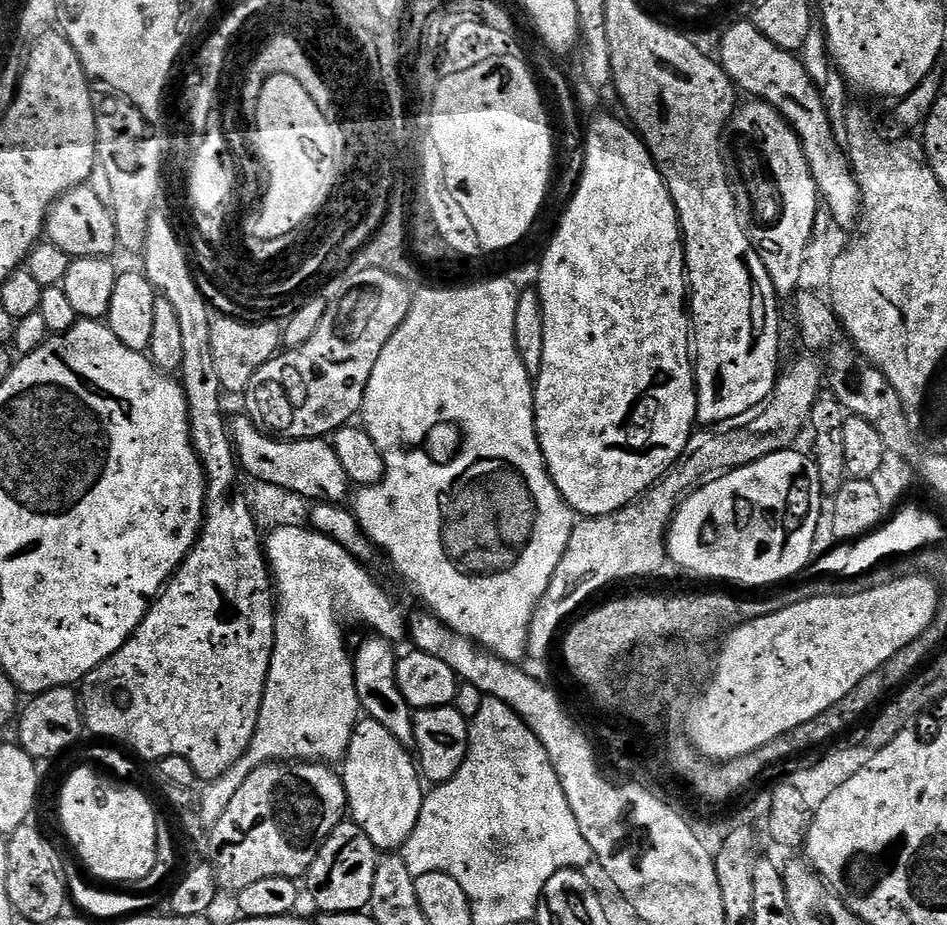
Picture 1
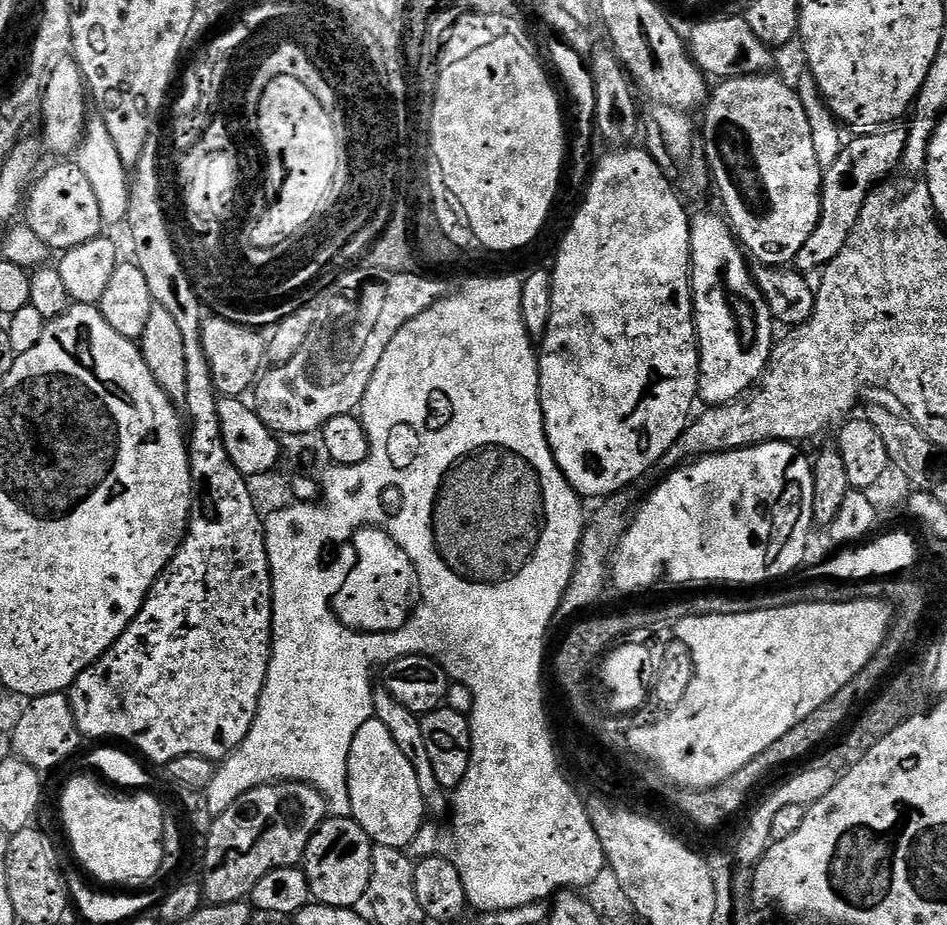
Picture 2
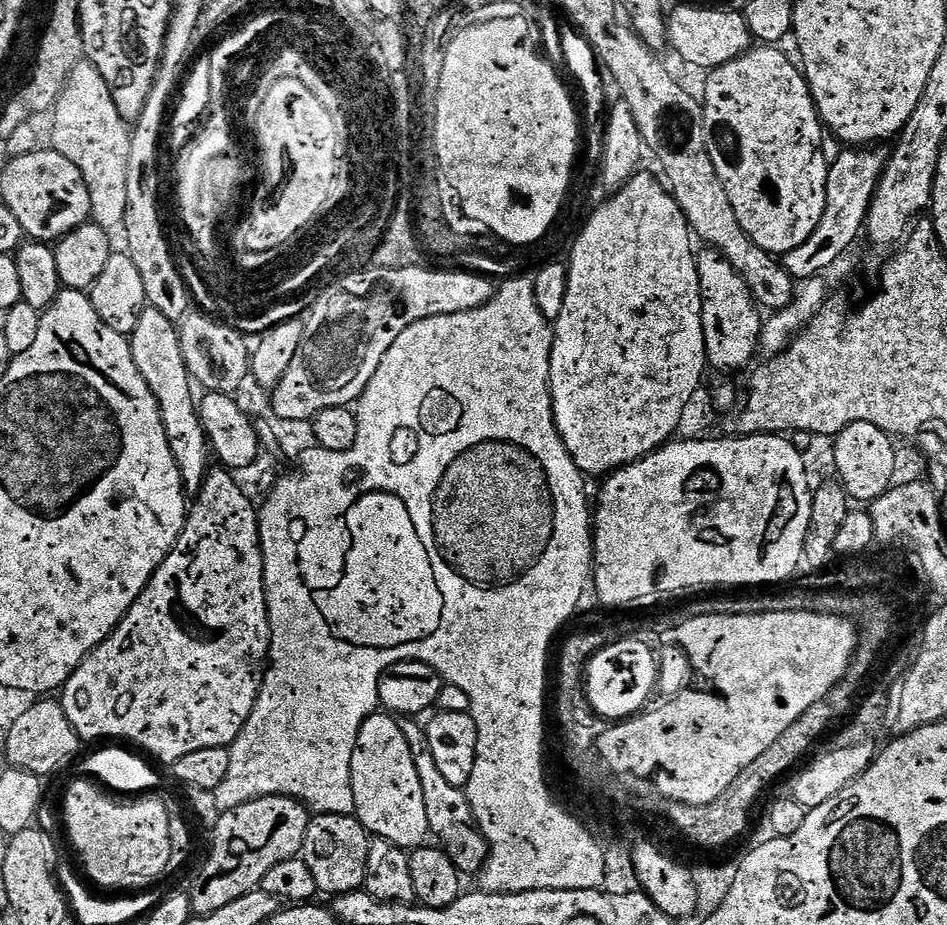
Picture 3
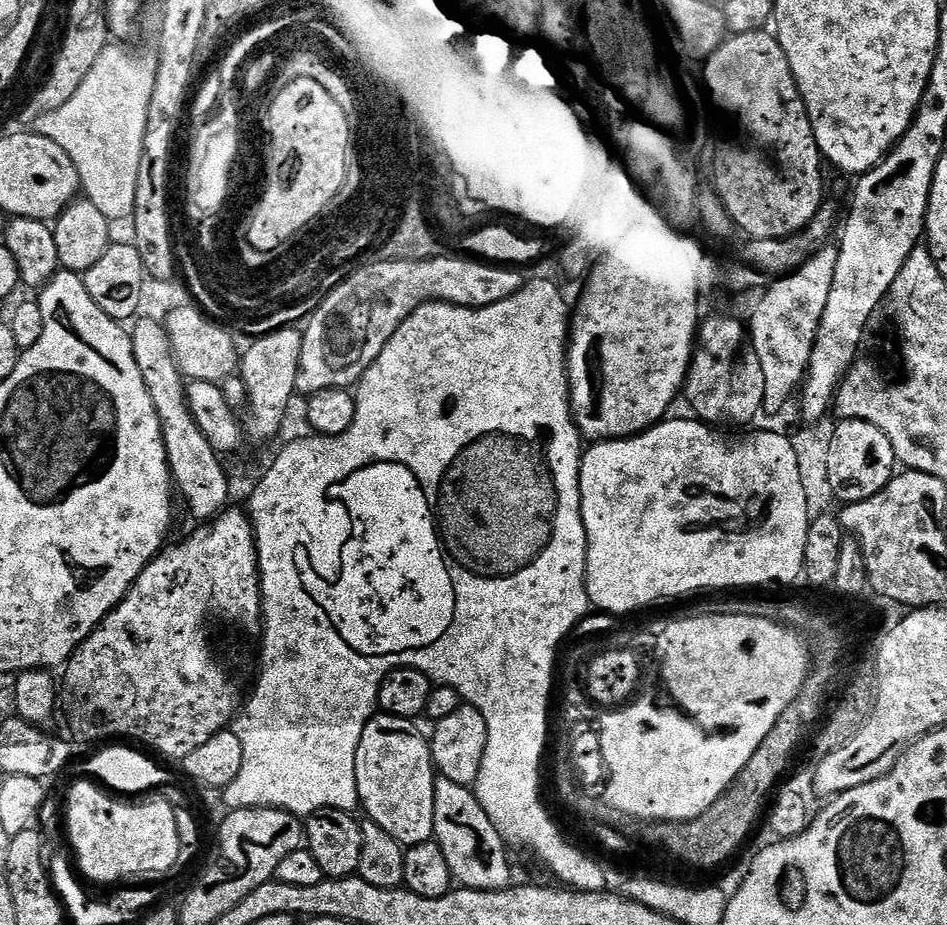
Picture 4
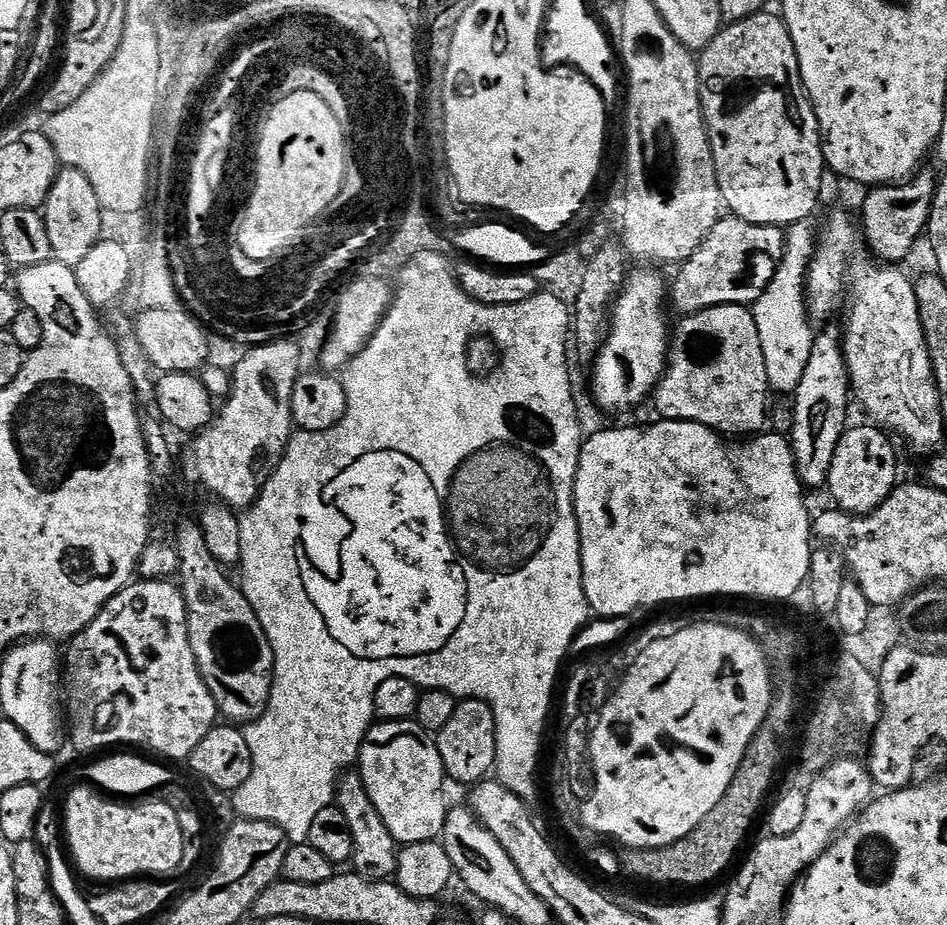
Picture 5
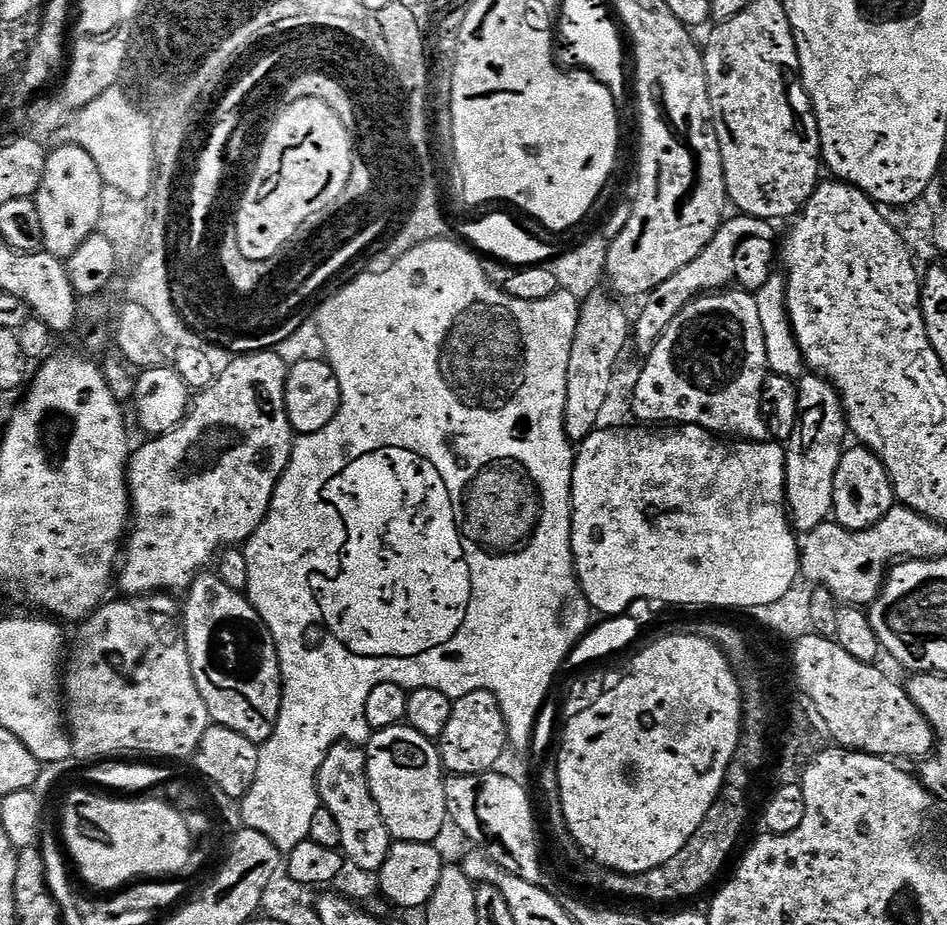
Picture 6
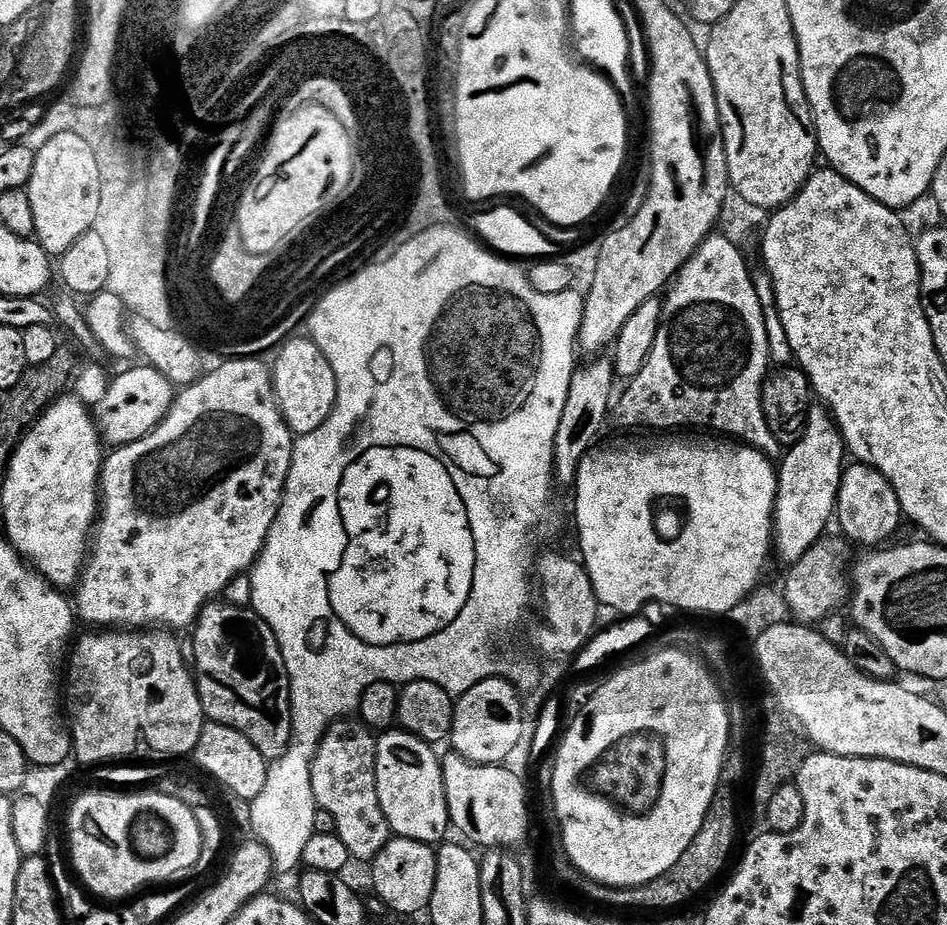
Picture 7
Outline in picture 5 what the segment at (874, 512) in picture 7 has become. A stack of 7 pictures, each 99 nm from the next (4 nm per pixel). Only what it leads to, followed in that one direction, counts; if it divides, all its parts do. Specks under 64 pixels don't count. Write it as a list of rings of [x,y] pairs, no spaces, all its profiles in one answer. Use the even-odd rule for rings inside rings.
[[[864,422],[861,428],[849,427],[834,450],[834,462],[830,464],[830,474],[826,492],[836,499],[835,507],[851,516],[870,514],[898,486],[896,480],[896,452],[892,449],[889,433]]]

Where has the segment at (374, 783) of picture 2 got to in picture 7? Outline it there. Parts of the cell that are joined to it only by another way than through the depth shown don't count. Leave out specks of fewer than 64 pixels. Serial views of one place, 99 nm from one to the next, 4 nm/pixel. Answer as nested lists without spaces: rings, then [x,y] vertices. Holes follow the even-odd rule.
[[[388,730],[377,739],[376,742],[376,785],[378,786],[378,802],[382,802],[382,814],[386,814],[386,822],[390,822],[393,833],[402,838],[410,838],[414,842],[422,842],[439,846],[445,843],[447,832],[450,832],[450,821],[448,818],[448,807],[446,806],[446,790],[444,789],[444,779],[442,778],[442,770],[440,769],[442,760],[438,755],[437,749],[433,745],[427,744],[424,740],[418,739],[416,736],[411,736],[409,732],[403,730]]]

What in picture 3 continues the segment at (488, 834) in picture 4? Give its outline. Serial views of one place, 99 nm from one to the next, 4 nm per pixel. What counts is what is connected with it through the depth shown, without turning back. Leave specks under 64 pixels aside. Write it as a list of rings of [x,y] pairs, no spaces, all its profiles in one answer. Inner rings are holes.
[[[404,718],[400,720],[400,729],[406,736],[410,754],[414,754],[414,767],[418,769],[418,778],[422,781],[422,798],[426,802],[426,822],[429,833],[440,839],[437,840],[439,847],[448,853],[448,857],[461,874],[479,873],[487,862],[489,846],[470,810],[467,791],[450,786],[450,782],[446,782],[446,778],[439,772],[434,762],[434,754],[430,754],[430,742],[423,723],[420,724],[412,718]]]

